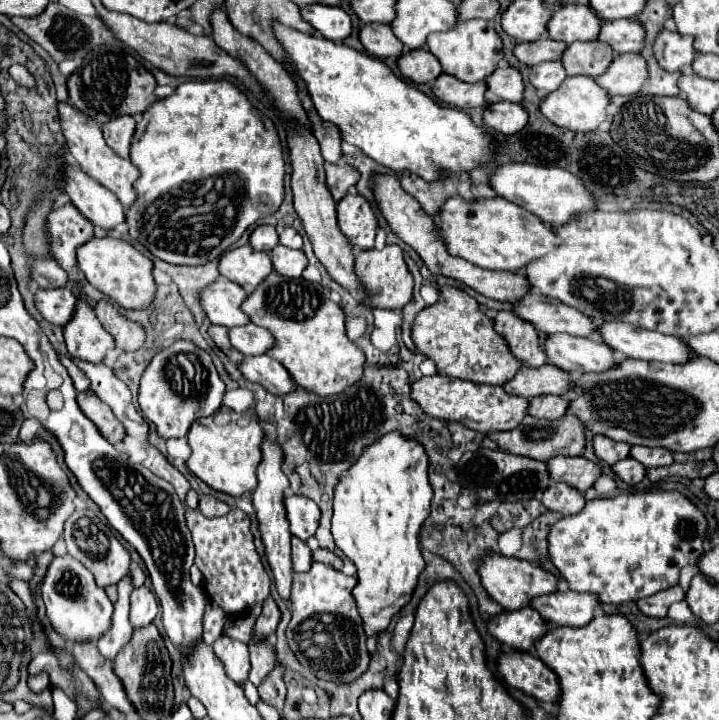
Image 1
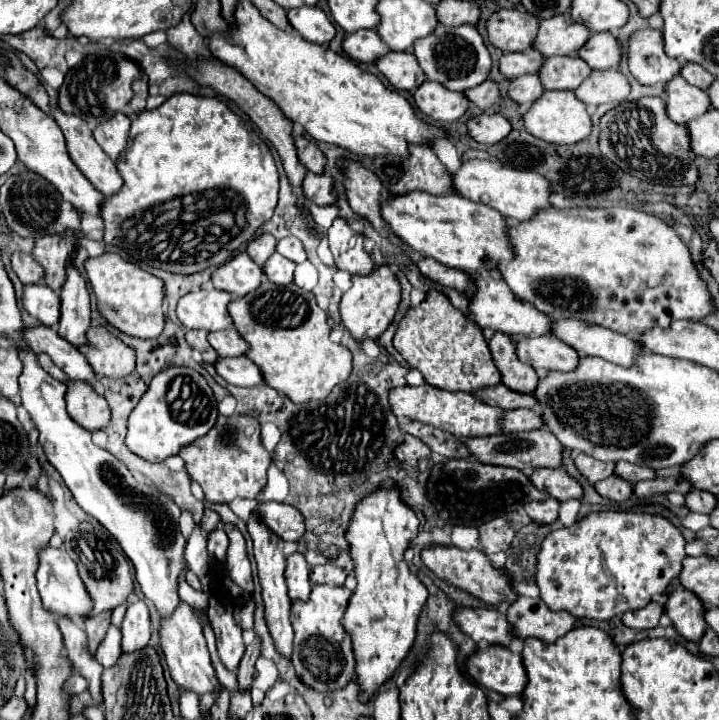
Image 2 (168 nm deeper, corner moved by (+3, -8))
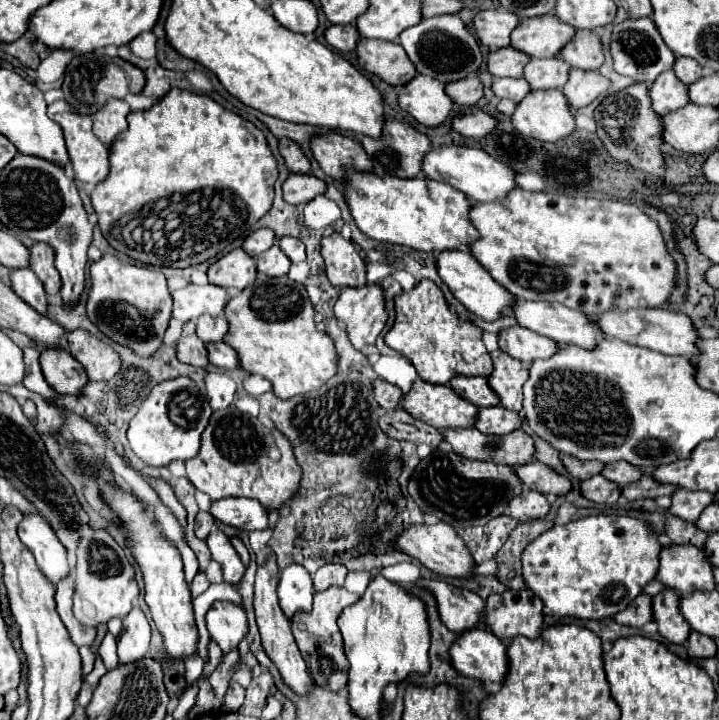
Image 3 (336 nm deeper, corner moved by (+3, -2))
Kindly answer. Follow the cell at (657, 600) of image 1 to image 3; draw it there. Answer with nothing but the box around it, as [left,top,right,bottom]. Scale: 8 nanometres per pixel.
[614,593,652,627]

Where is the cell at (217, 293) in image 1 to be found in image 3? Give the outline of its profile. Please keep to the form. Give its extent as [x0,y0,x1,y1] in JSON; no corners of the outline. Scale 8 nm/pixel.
[172,283,228,323]

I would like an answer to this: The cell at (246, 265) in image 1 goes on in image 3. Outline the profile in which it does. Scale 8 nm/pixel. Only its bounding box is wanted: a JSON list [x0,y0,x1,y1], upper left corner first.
[208,249,256,289]

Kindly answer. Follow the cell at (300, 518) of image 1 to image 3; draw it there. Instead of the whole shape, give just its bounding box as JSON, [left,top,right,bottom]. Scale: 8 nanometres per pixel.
[210,497,268,531]

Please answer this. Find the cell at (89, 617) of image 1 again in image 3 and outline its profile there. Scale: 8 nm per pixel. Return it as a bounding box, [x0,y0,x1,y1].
[18,513,70,583]

